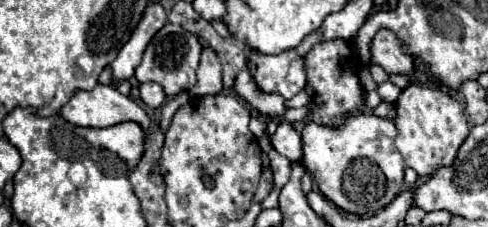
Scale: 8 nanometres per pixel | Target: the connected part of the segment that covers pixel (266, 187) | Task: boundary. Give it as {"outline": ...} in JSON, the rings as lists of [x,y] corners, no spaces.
{"outline":[[[267,167],[267,169],[263,169],[263,175],[261,175],[261,183],[259,183],[259,187],[257,187],[257,193],[255,193],[255,199],[253,201],[263,201],[271,191],[273,191],[273,171],[271,171],[271,167]]]}

